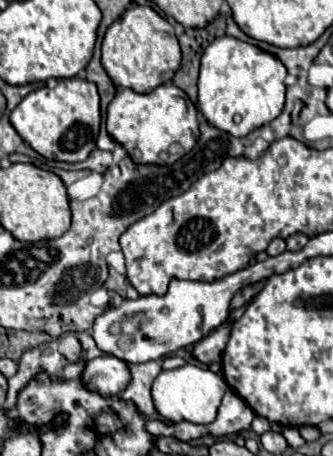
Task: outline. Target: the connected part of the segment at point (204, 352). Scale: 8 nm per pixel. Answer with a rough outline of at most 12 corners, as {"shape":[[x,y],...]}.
{"shape":[[225,322],[193,346],[203,362],[221,362],[231,326]]}

